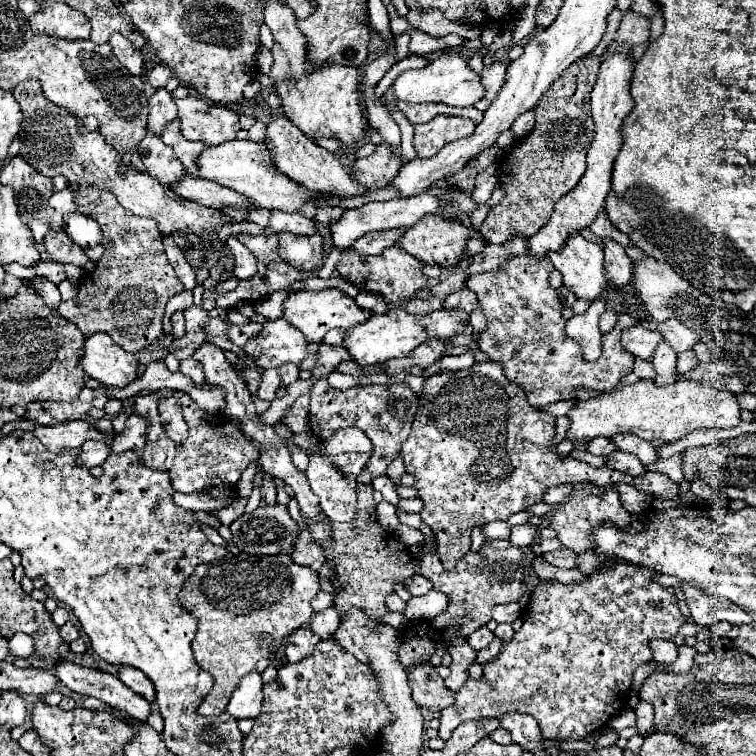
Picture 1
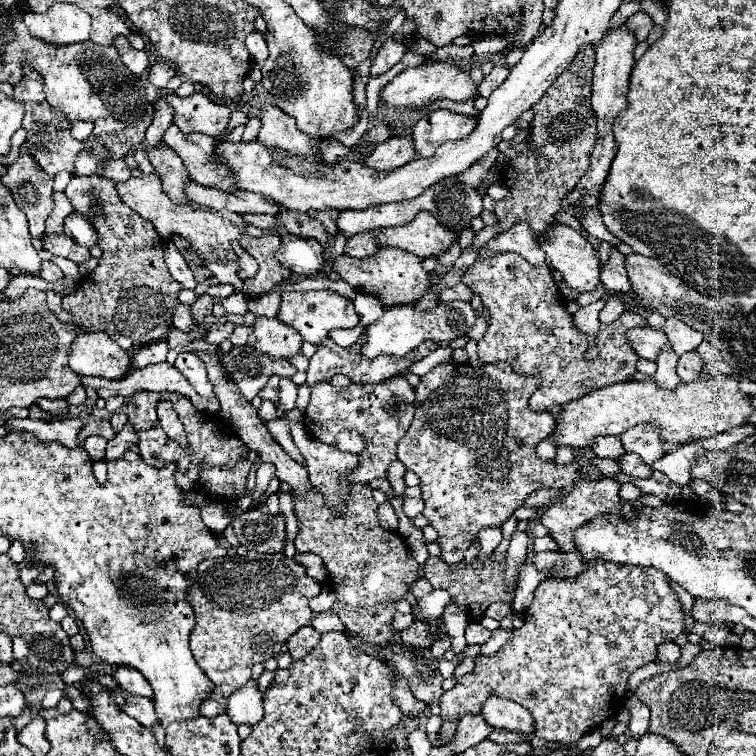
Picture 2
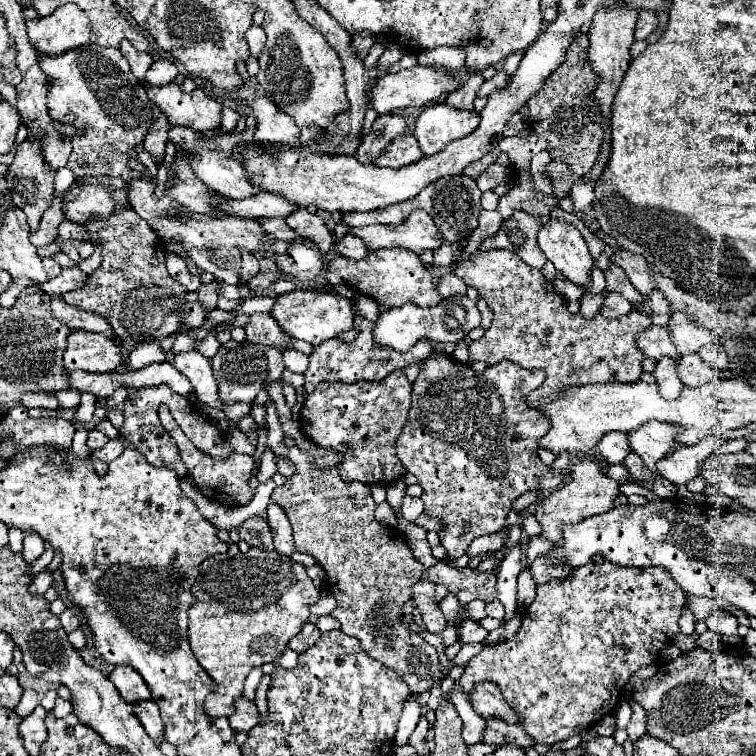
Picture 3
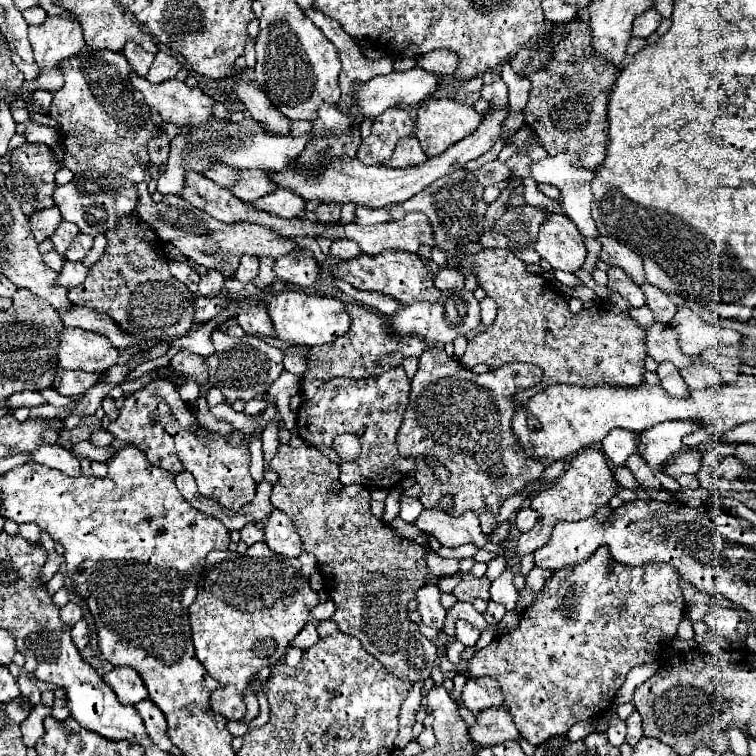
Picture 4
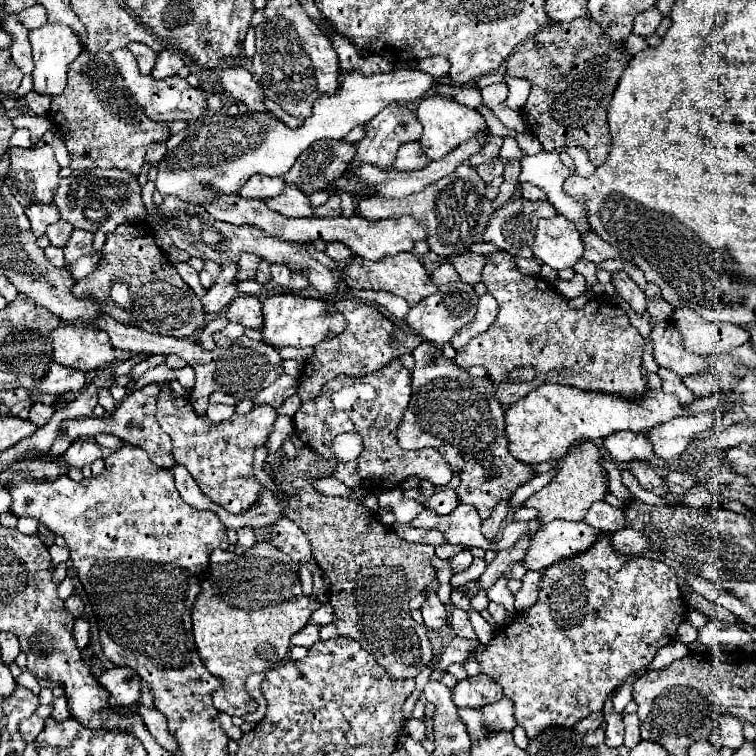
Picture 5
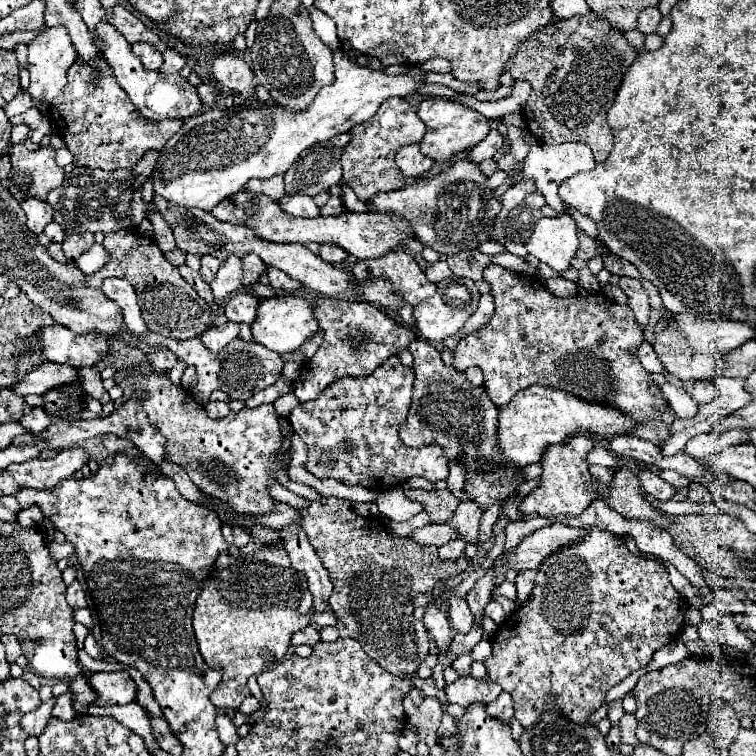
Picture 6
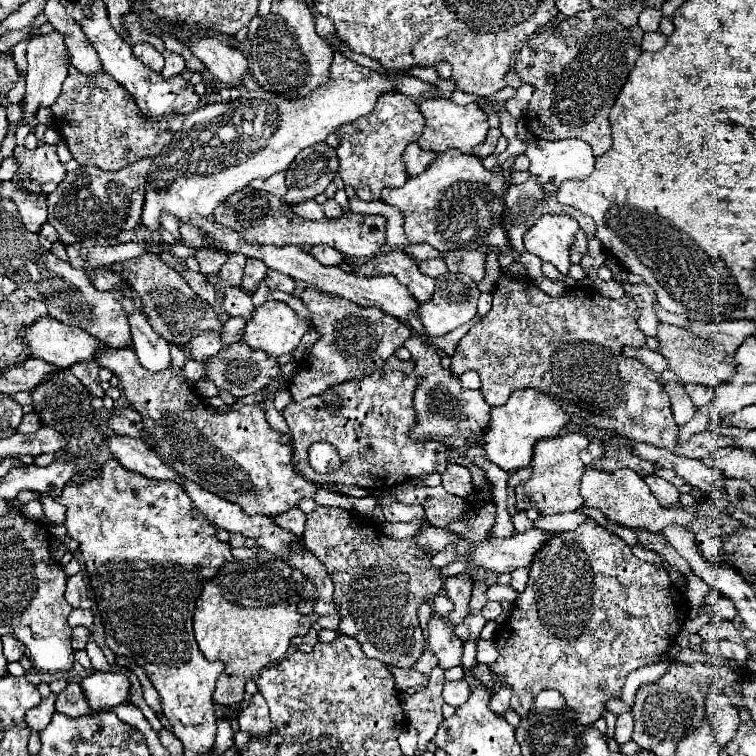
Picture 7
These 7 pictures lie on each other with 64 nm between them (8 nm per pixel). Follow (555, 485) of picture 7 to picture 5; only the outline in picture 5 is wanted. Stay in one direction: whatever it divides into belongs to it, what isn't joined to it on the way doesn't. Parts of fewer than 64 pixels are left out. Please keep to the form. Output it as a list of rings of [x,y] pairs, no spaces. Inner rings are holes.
[[[584,442],[584,444],[578,444],[572,448],[572,452],[568,452],[562,460],[556,460],[556,470],[558,474],[554,476],[554,480],[548,484],[546,490],[542,490],[540,494],[530,496],[526,500],[526,506],[532,506],[532,508],[538,508],[540,510],[540,522],[546,524],[546,516],[550,518],[552,514],[556,518],[566,518],[566,520],[584,520],[586,512],[590,510],[590,506],[596,502],[596,500],[604,500],[604,496],[610,492],[608,490],[608,482],[610,478],[606,478],[606,470],[600,462],[602,454],[598,450],[596,444],[592,442]],[[544,494],[550,494],[550,500],[544,500]],[[552,494],[554,494],[554,500],[552,500]],[[538,496],[540,496],[540,502],[538,502]],[[560,508],[560,512],[558,512]],[[566,508],[566,510],[564,510]],[[566,512],[566,514],[564,514]],[[546,514],[546,516],[544,516]]]

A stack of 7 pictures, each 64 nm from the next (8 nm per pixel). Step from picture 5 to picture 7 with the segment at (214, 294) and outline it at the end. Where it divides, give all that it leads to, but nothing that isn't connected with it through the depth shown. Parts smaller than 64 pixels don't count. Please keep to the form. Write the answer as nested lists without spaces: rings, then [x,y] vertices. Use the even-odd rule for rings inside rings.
[[[230,254],[228,260],[224,262],[224,266],[220,268],[218,276],[220,280],[224,280],[226,284],[232,284],[232,286],[240,286],[240,276],[244,272],[244,256],[242,254]]]

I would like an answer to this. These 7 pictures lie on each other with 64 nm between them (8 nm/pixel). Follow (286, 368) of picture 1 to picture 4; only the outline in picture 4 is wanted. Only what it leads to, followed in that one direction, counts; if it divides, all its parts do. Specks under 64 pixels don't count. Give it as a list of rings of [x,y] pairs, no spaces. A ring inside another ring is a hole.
[[[214,330],[212,342],[214,342],[214,354],[206,358],[206,364],[210,368],[210,382],[214,388],[218,388],[224,394],[226,404],[232,404],[234,400],[258,398],[270,388],[270,384],[284,370],[282,350],[266,344],[260,338],[252,338],[252,336],[232,338],[228,334]]]

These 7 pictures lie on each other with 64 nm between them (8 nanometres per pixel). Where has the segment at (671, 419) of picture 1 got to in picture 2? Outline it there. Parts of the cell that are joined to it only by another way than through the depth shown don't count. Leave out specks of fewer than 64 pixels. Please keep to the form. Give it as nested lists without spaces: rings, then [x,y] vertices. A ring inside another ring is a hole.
[[[650,378],[642,382],[620,382],[602,390],[592,390],[590,394],[564,404],[564,412],[556,418],[552,438],[556,440],[556,446],[572,446],[578,450],[592,446],[598,436],[622,434],[638,424],[654,424],[660,428],[662,440],[672,444],[722,434],[744,424],[744,420],[754,412],[748,396],[736,386],[738,382],[734,378],[702,378],[692,384],[680,382],[676,390],[662,392],[662,388],[658,388]]]

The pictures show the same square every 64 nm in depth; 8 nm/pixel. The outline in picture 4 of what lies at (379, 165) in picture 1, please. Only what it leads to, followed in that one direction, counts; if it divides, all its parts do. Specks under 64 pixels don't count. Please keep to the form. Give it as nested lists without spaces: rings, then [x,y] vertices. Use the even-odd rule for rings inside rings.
[[[408,136],[408,138],[400,140],[400,144],[396,144],[392,158],[386,160],[384,164],[390,168],[406,168],[406,166],[422,164],[424,160],[428,160],[428,156],[420,148],[418,140],[414,136]]]

